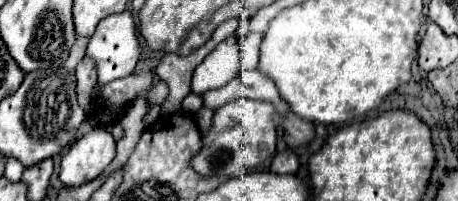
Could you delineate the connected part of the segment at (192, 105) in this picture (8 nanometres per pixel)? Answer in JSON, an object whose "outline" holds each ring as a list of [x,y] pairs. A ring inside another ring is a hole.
{"outline":[[[189,93],[189,95],[183,99],[183,107],[185,107],[185,111],[195,113],[195,111],[201,109],[201,105],[203,105],[203,97],[197,95],[197,93]]]}

